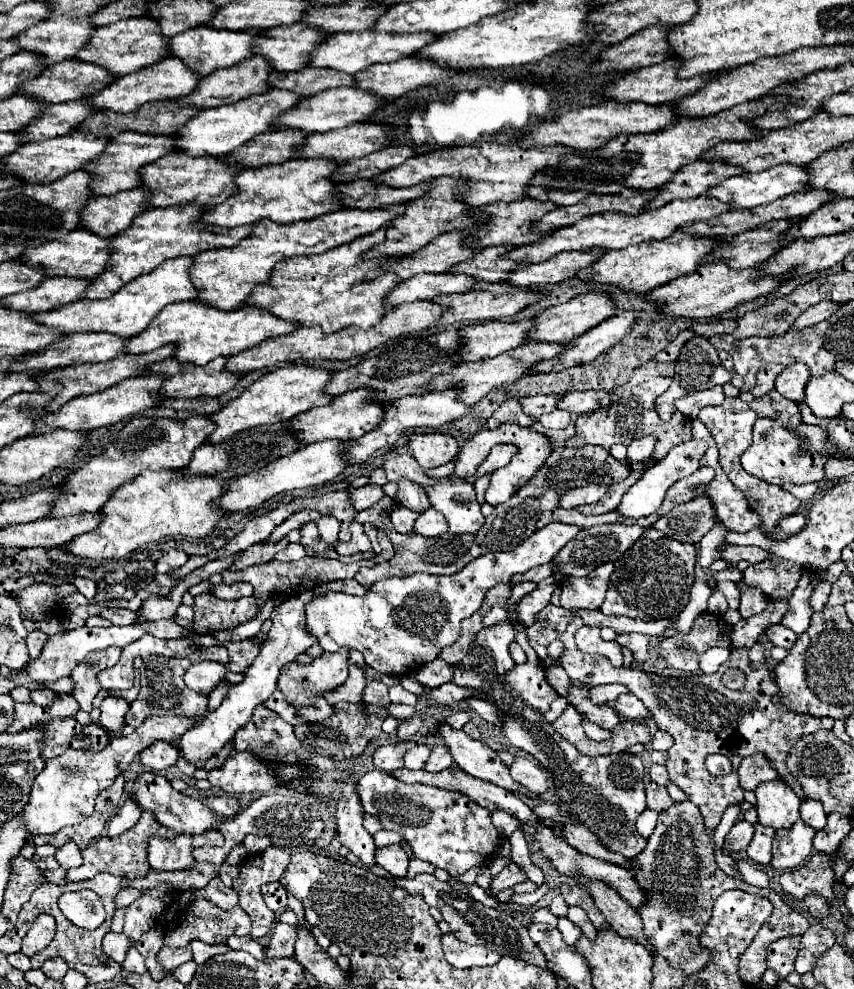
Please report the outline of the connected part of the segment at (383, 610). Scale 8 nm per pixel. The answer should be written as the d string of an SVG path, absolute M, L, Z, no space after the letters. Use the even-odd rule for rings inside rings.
M549 524L517 548L509 552L487 552L453 576L413 574L407 578L379 580L365 596L341 592L315 596L305 604L305 630L319 640L325 652L337 652L341 646L347 646L359 650L367 666L381 674L413 674L423 664L435 660L445 646L457 642L461 620L481 608L485 594L495 584L509 584L513 574L551 562L577 532L577 526Z

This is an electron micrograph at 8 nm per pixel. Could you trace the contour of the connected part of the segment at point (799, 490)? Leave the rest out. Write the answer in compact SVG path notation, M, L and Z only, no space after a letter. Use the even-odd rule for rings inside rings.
M783 484L781 486L783 490L791 492L793 496L797 496L799 500L809 500L817 494L817 484L801 484L801 486L795 486L795 484Z

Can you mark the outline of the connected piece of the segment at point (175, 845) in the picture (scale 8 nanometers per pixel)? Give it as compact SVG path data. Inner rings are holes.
M157 836L149 838L149 866L155 872L167 870L187 870L195 864L191 846L191 836L177 836L173 842L161 840Z

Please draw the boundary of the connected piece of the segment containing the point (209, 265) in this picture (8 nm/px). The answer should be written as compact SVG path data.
M391 204L379 210L339 210L329 212L325 216L317 216L313 220L301 220L293 224L275 224L271 220L261 220L253 224L253 230L247 238L231 248L213 248L193 256L193 264L189 268L189 278L193 288L197 290L197 300L217 308L217 310L237 310L243 306L251 288L257 282L267 282L273 266L289 256L297 254L323 254L335 246L347 244L359 236L371 234L383 228L397 212L401 212L405 204Z

